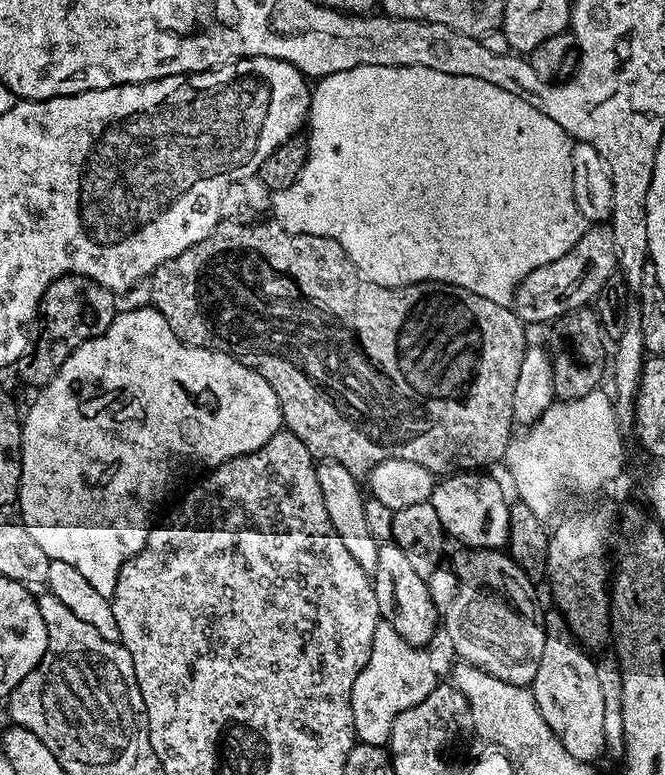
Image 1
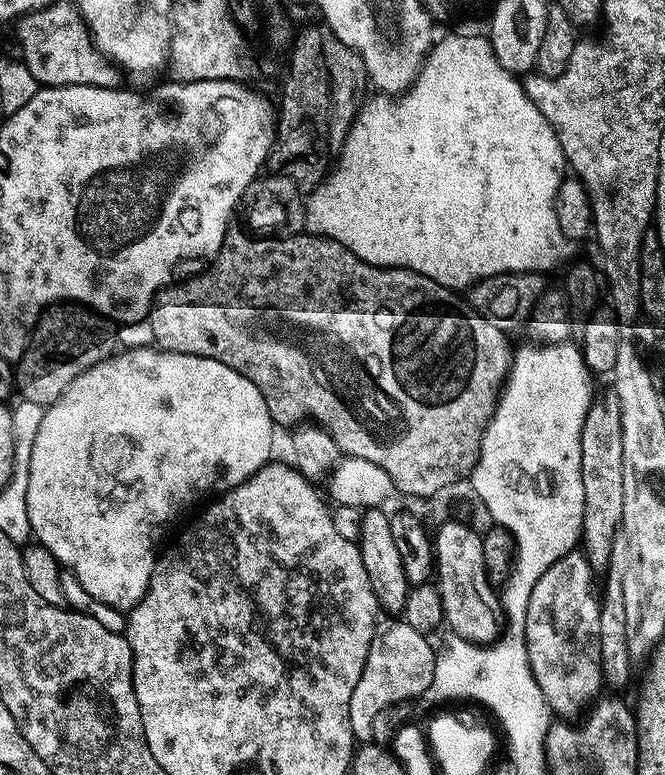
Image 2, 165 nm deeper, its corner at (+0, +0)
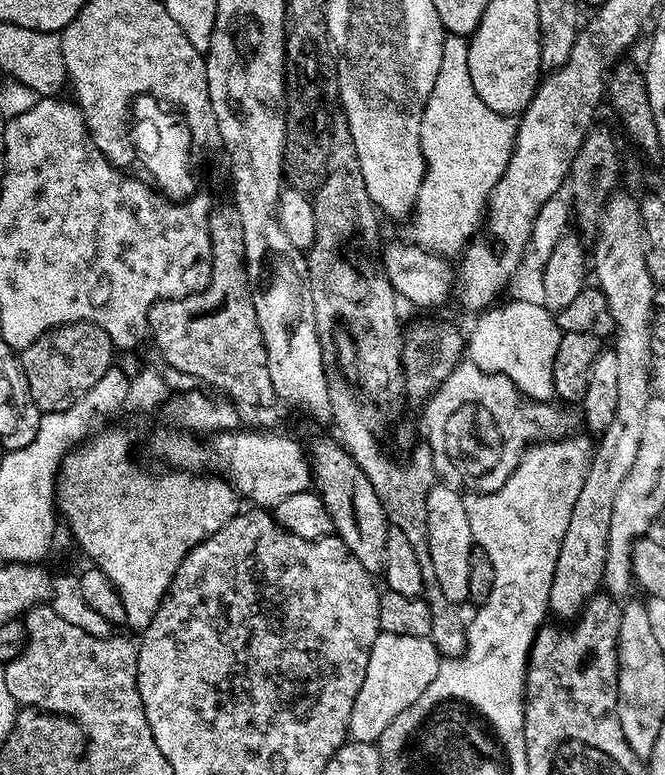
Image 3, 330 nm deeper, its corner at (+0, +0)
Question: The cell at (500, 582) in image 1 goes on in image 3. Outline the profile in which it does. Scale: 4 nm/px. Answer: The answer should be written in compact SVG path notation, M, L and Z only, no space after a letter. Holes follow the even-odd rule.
M440 482L432 487L426 498L426 526L430 562L434 562L434 574L442 594L446 594L449 604L460 606L469 599L468 579L470 578L470 554L473 548L470 534L470 518L466 518L464 496L455 488Z

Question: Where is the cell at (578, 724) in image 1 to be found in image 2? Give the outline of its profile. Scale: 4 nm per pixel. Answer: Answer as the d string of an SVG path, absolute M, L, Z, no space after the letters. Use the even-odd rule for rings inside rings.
M573 550L568 552L562 558L558 558L558 562L554 562L554 566L550 566L550 570L543 572L538 578L538 582L534 582L534 590L530 594L530 602L526 606L524 641L528 651L528 661L532 667L534 678L546 698L549 709L560 718L571 717L568 715L583 700L589 699L588 701L591 701L601 691L599 688L602 688L599 654L601 601L598 596L595 596L596 580L592 575L594 575L592 563L583 551Z

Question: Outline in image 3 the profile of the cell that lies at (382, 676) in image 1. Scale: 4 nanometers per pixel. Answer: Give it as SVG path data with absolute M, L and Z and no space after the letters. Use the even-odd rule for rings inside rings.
M381 632L370 650L366 666L366 678L362 678L362 690L354 698L354 710L350 714L348 735L351 739L376 744L382 730L410 706L422 698L422 690L434 682L442 657L427 636L407 636Z

